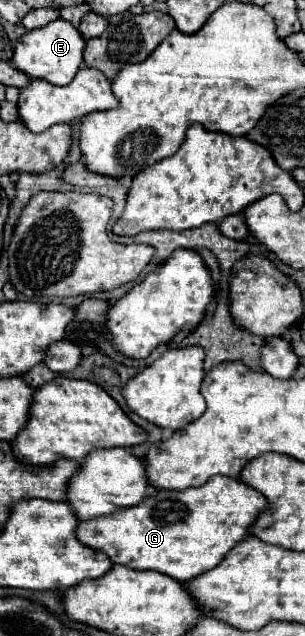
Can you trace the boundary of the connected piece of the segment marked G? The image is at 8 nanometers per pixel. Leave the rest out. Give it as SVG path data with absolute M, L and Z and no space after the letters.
M216 476L202 486L190 486L182 492L160 490L138 506L84 520L76 528L76 538L88 548L104 552L112 564L156 570L178 582L188 582L218 566L242 536L250 534L250 524L264 508L266 500L244 482Z

